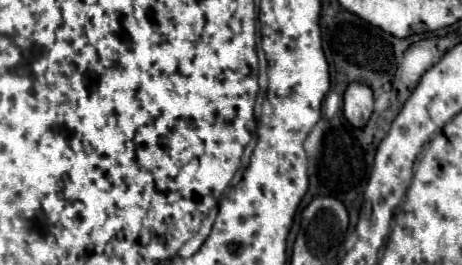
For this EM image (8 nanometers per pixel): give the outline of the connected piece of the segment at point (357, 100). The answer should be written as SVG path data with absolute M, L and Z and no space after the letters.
M362 82L348 84L344 92L344 116L352 126L364 128L372 114L372 106L374 98L368 86L362 86Z

